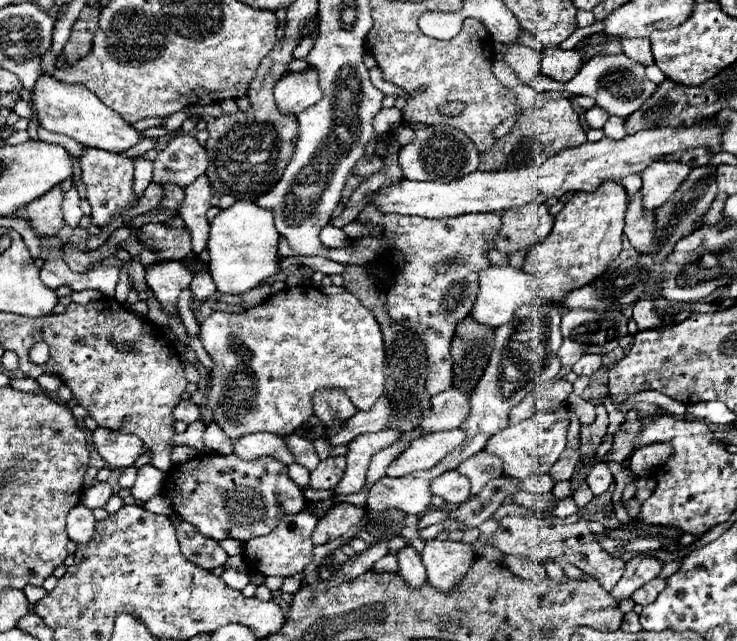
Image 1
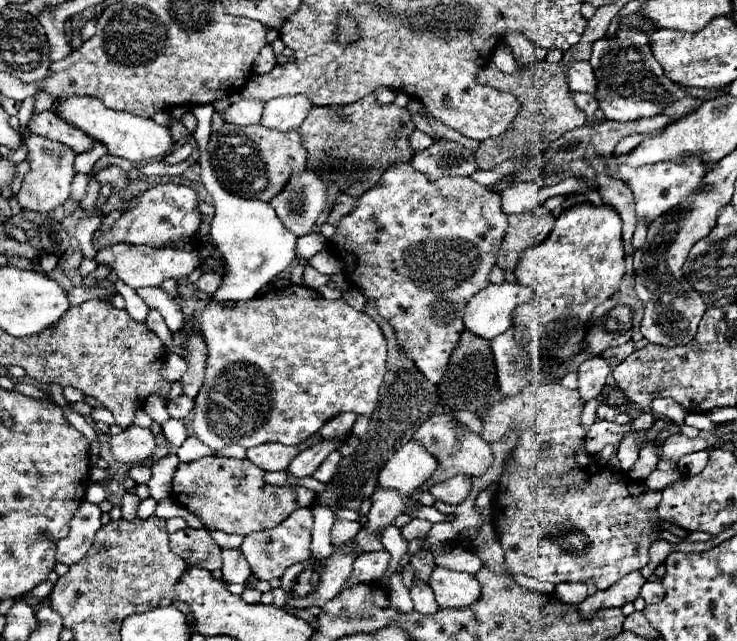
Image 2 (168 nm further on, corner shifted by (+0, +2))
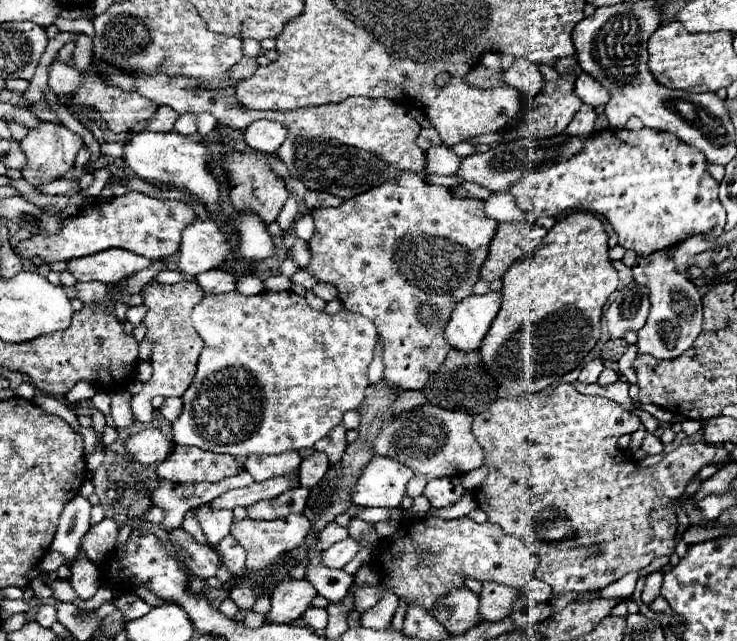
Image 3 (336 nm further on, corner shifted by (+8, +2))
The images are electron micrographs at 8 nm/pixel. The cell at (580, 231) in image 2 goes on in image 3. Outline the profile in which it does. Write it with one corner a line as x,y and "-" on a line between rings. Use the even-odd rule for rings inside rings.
590,212
560,218
532,254
506,270
502,282
502,308
480,346
480,356
506,394
534,394
576,368
600,338
602,308
618,286
602,220

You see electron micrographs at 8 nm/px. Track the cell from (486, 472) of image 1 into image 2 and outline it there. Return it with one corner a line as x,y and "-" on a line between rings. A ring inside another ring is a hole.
438,414
434,418
428,418
412,436
412,440
416,440
418,444
422,444
430,454
434,454
434,458
438,460
438,468
434,472
434,476
428,482
428,488
434,486
440,480
448,480
456,474
466,474
466,476
482,476
488,466
492,466
494,456
492,456
492,448
490,444
484,444
482,438
474,432
470,432
468,428
462,430
462,436
458,434
458,426
460,422
454,418
454,414

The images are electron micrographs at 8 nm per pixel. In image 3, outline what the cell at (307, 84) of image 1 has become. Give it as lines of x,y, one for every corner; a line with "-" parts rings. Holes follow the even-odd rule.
266,118
256,120
246,128
246,144
266,154
274,154
286,136
288,136
288,128
284,124

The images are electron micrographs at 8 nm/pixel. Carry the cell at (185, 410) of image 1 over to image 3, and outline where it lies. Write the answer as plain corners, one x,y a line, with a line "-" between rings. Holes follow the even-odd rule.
166,398
160,406
160,414
168,422
174,422
182,414
182,398

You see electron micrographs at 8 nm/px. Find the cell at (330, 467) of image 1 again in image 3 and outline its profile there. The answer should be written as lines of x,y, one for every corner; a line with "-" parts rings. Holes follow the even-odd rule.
314,452
310,458
302,460
300,464
300,484
312,488
326,474
328,466
330,466
328,456
324,452

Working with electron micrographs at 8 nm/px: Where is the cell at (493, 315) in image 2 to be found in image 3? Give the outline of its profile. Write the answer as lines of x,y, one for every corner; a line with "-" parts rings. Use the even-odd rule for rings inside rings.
502,292
468,296
458,302
446,326
446,340
458,350
478,350
502,304

